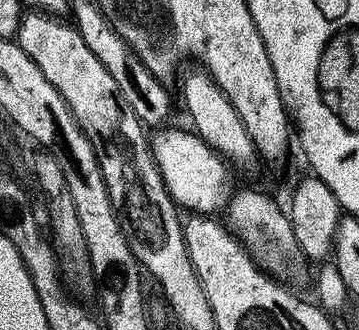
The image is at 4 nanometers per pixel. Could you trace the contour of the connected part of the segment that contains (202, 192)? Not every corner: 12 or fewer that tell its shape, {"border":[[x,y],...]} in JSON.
{"border":[[197,134],[150,140],[168,193],[216,214],[233,195],[228,164]]}

